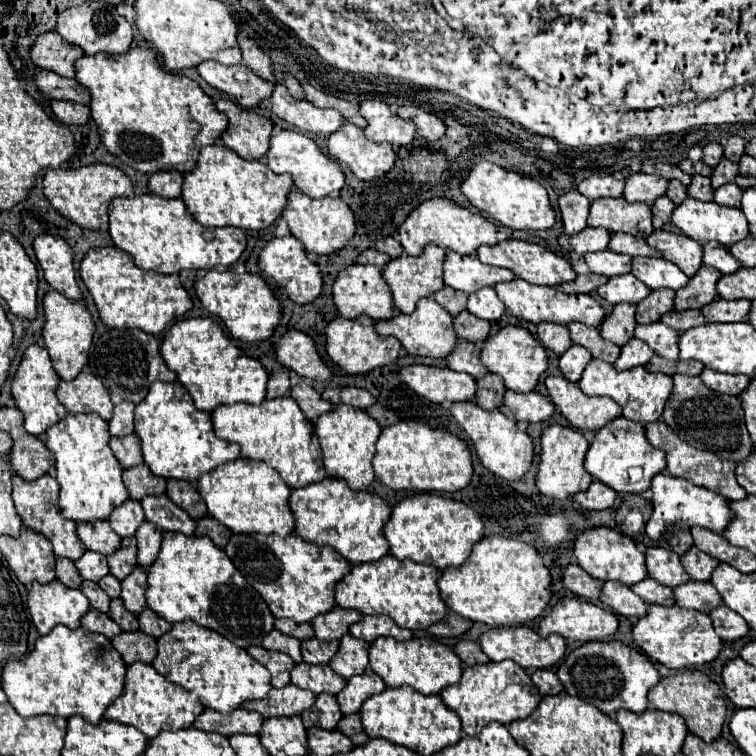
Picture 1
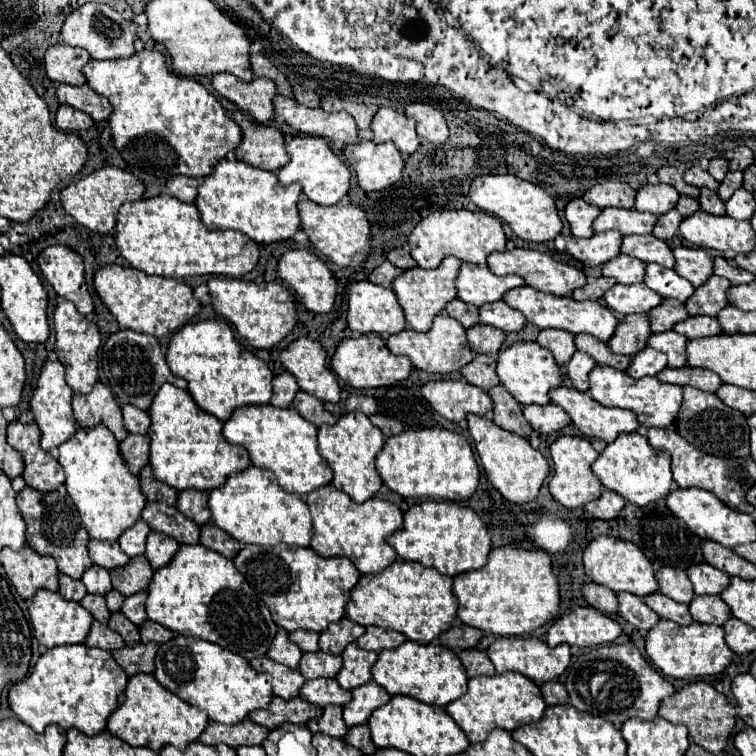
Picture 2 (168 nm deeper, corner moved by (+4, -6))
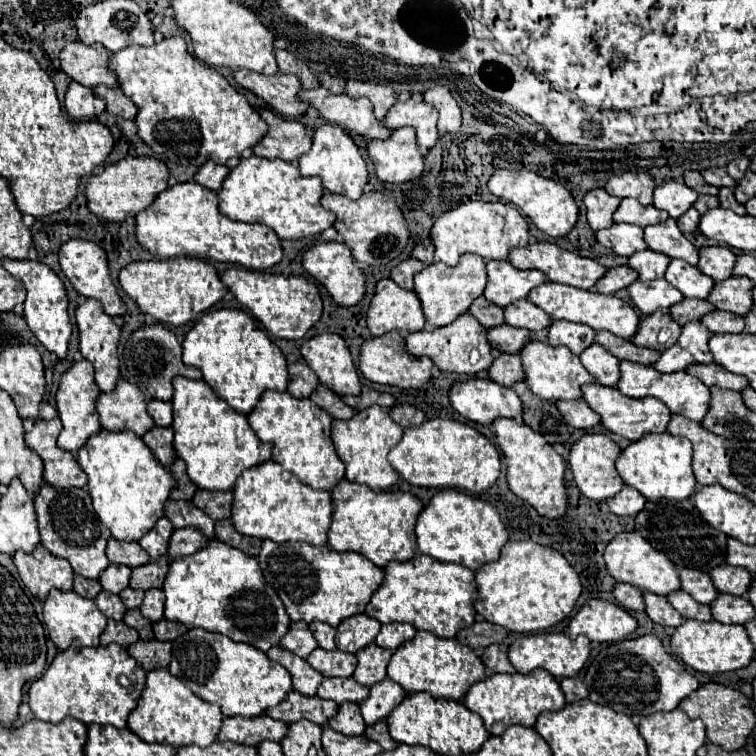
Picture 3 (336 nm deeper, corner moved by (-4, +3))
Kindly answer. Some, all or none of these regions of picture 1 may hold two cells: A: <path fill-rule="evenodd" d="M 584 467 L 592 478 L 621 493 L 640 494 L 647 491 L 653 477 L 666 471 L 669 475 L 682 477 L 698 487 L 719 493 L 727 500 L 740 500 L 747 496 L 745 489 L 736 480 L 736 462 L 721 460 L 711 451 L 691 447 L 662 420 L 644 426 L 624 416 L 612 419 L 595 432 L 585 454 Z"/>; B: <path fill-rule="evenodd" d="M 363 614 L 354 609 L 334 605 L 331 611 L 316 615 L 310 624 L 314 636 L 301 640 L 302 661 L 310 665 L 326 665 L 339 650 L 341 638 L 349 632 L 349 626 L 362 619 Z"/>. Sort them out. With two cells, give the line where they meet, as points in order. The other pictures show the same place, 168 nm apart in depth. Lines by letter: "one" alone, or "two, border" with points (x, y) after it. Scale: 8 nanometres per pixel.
A: two, border (644, 426), (645, 438), (653, 446), (660, 448), (664, 452), (665, 470)
B: two, border (313, 636), (321, 640), (339, 640)

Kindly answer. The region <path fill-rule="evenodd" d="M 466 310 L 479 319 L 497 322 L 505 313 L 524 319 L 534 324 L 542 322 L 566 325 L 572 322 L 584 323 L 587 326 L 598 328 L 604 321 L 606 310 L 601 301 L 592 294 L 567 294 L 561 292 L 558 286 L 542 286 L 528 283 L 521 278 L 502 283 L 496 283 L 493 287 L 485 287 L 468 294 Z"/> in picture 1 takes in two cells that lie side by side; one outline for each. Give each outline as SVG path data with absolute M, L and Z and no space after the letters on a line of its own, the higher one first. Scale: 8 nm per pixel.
M516 278L513 281L496 283L493 289L495 289L498 299L505 304L507 314L534 324L549 322L566 325L579 322L598 328L607 314L601 301L595 295L567 294L561 292L558 286L542 286Z
M485 287L468 294L466 310L479 319L497 322L506 313L505 304L497 297L493 287Z

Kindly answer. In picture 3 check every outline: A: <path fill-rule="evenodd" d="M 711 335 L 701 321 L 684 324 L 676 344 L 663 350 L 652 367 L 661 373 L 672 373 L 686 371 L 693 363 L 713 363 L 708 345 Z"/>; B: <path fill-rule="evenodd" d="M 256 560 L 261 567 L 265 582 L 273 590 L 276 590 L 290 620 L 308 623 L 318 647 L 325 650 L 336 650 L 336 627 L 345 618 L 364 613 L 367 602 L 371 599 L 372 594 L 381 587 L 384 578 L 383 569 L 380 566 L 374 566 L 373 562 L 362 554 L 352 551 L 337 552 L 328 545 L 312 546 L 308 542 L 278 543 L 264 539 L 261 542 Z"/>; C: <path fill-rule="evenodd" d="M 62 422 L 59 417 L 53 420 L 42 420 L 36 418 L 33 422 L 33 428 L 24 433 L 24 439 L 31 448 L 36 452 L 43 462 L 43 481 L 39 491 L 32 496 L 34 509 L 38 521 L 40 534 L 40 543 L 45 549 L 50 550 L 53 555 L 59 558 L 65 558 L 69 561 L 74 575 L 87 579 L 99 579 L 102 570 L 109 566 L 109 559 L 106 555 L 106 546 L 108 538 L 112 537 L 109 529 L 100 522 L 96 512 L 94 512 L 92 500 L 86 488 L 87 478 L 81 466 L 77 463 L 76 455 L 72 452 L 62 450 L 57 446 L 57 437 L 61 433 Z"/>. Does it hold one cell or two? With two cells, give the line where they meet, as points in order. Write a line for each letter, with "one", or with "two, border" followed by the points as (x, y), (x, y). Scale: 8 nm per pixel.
A: two, border (676, 343), (686, 349), (695, 362)
B: two, border (308, 623), (314, 620), (325, 621), (335, 627)
C: two, border (44, 483), (46, 482), (54, 487), (61, 488), (84, 486)

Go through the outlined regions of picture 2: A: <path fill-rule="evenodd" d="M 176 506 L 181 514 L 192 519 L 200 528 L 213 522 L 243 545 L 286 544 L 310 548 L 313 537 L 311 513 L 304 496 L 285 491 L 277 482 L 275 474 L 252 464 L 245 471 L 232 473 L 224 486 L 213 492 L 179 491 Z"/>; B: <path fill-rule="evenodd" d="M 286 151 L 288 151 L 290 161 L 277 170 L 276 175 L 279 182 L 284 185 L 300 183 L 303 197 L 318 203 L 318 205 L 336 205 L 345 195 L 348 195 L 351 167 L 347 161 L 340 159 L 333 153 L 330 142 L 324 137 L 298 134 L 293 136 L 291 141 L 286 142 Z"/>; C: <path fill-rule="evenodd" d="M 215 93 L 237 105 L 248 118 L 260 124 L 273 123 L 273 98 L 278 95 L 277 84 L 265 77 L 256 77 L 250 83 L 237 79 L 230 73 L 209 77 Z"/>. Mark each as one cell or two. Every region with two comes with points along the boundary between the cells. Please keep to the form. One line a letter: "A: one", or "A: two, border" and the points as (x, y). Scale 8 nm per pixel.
A: two, border (209, 492), (207, 502), (212, 521)
B: one
C: one

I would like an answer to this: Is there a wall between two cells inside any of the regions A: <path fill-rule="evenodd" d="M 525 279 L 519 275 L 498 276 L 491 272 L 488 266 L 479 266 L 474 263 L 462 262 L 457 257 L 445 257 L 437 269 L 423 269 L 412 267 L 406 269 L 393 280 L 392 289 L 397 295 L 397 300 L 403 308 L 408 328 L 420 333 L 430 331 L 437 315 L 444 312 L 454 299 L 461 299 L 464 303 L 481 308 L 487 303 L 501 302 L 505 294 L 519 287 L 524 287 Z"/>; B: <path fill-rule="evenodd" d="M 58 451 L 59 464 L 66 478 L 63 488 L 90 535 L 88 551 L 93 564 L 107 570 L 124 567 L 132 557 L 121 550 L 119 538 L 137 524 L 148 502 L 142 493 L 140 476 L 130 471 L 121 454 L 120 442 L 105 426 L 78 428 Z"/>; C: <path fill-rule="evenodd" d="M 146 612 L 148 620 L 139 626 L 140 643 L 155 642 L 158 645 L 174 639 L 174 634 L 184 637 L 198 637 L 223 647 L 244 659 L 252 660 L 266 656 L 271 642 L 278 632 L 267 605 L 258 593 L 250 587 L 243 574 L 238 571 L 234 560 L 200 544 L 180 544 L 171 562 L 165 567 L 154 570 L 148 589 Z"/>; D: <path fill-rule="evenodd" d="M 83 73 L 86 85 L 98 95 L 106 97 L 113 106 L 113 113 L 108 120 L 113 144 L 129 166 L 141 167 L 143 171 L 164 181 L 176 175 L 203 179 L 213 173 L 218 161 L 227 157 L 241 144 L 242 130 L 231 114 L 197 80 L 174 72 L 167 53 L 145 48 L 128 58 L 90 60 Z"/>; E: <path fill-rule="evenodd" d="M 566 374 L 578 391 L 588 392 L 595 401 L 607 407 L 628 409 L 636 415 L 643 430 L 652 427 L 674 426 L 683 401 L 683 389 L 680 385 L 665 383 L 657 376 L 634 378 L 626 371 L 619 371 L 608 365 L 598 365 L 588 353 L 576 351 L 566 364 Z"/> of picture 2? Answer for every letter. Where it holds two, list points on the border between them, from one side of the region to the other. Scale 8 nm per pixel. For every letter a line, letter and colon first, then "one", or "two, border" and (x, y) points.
A: two, border (462, 262), (455, 280), (458, 297)
B: two, border (90, 538), (104, 541), (117, 542)
C: two, border (148, 620), (159, 622), (166, 626), (173, 634)
D: one
E: two, border (597, 365), (588, 373), (588, 392)

